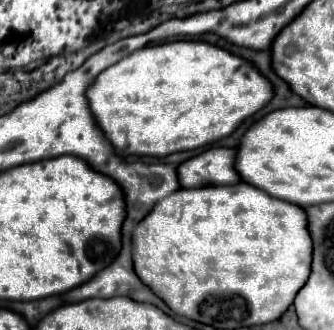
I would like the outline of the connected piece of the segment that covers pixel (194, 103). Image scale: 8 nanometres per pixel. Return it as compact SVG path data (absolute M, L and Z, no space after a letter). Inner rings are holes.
M169 42L169 44L159 44L159 46L147 46L147 48L141 48L141 50L135 50L133 54L125 56L123 60L119 60L117 64L109 66L107 70L103 70L89 86L87 86L87 92L85 92L85 98L87 98L87 104L89 104L89 110L97 122L97 126L101 128L101 132L105 134L105 138L111 142L111 146L115 148L115 154L119 156L155 156L155 158L165 158L173 152L183 152L183 150L195 150L195 148L203 148L207 144L213 144L225 136L229 136L245 118L253 116L257 110L261 110L271 98L273 98L273 90L271 90L271 84L265 76L259 74L259 70L245 62L243 58L239 56L233 56L231 52L227 50L221 50L217 46L211 46L211 44L205 44L205 42Z

